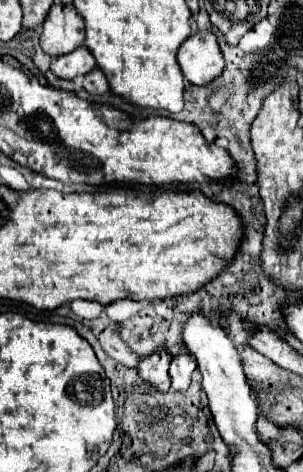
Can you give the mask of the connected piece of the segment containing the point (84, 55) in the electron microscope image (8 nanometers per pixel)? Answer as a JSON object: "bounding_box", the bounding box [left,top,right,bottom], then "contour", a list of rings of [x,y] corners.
{"bounding_box":[51,47,97,79],"contour":[[[79,47],[79,49],[75,49],[63,57],[57,57],[57,61],[53,59],[53,63],[51,63],[51,71],[63,79],[83,77],[95,67],[97,67],[95,57],[87,47]]]}

